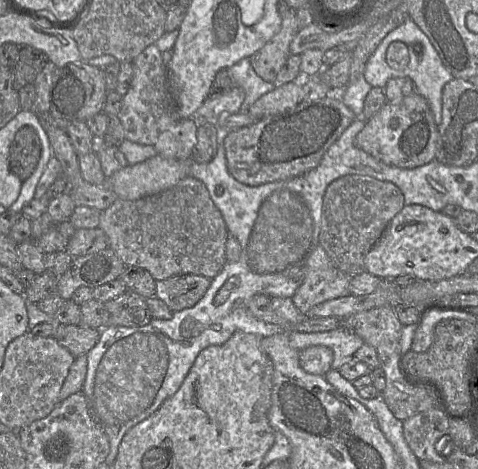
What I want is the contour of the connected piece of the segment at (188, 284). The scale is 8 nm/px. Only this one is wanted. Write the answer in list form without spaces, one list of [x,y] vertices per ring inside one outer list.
[[[186,274],[156,281],[156,295],[171,311],[179,312],[198,303],[211,279],[202,275]]]

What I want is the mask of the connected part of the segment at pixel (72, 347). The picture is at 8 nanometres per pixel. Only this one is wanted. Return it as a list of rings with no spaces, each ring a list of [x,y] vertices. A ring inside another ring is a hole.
[[[55,325],[54,338],[75,358],[86,355],[98,342],[99,329],[83,325]]]

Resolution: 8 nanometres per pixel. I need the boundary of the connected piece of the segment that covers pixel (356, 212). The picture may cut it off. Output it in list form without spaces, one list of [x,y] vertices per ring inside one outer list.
[[[349,174],[339,177],[328,185],[323,196],[319,244],[337,269],[350,276],[359,275],[366,271],[364,259],[367,253],[404,205],[403,193],[392,182],[362,175]]]

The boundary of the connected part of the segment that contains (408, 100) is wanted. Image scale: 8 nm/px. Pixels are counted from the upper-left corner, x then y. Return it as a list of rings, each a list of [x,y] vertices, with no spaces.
[[[414,91],[397,102],[387,102],[365,122],[355,145],[383,163],[412,169],[435,159],[439,132],[428,101]]]

